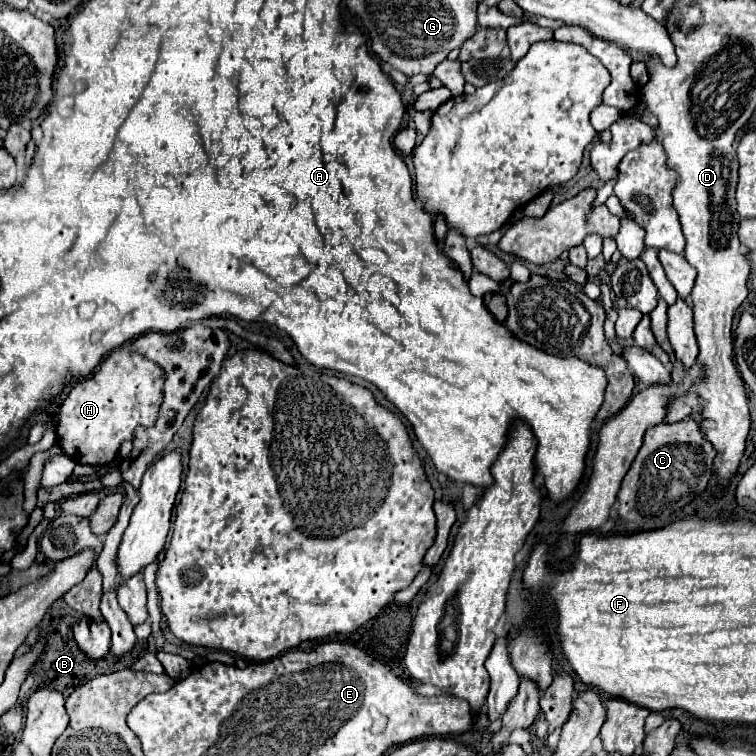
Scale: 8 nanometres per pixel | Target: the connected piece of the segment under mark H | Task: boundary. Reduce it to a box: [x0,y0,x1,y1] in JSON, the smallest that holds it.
[55,346,165,466]

